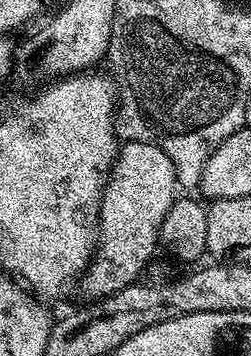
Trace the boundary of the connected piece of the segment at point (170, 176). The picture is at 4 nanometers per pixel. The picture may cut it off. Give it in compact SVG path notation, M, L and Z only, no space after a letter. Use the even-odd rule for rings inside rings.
M123 142L118 147L115 161L109 171L107 184L103 187L103 198L99 201L97 249L91 256L91 263L81 275L81 286L83 282L83 290L88 294L88 299L98 300L140 281L139 273L143 269L143 273L148 269L149 263L152 261L150 258L155 254L155 246L157 250L160 245L159 229L165 220L165 212L169 212L176 197L175 169L169 156L165 156L165 152L161 152L161 148L144 142Z

